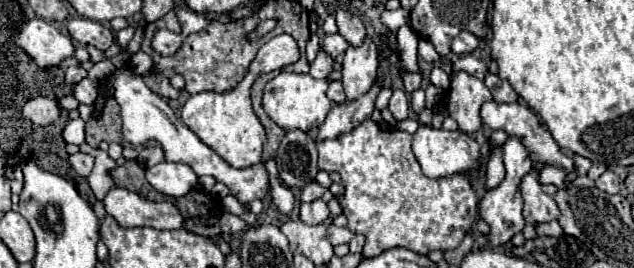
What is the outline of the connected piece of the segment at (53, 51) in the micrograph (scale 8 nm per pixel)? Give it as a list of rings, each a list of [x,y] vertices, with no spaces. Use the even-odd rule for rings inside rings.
[[[32,17],[16,31],[16,45],[24,49],[38,67],[58,65],[62,59],[74,55],[74,45],[68,35],[62,35],[54,23]]]

